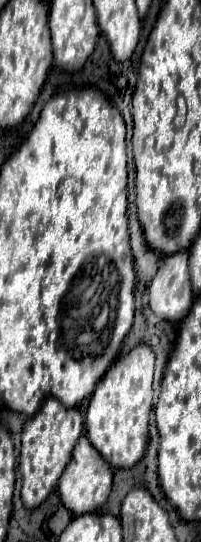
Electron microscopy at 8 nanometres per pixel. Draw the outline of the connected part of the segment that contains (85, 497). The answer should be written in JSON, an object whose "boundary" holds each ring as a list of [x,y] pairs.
{"boundary":[[[82,436],[80,442],[74,446],[70,464],[66,466],[66,470],[64,470],[64,474],[60,476],[60,482],[58,482],[58,492],[60,492],[60,498],[62,498],[64,506],[74,516],[96,512],[108,500],[110,486],[112,486],[112,476],[114,476],[112,466],[108,466],[108,462],[104,462],[100,452],[96,452],[96,448],[88,442],[88,438]]]}

